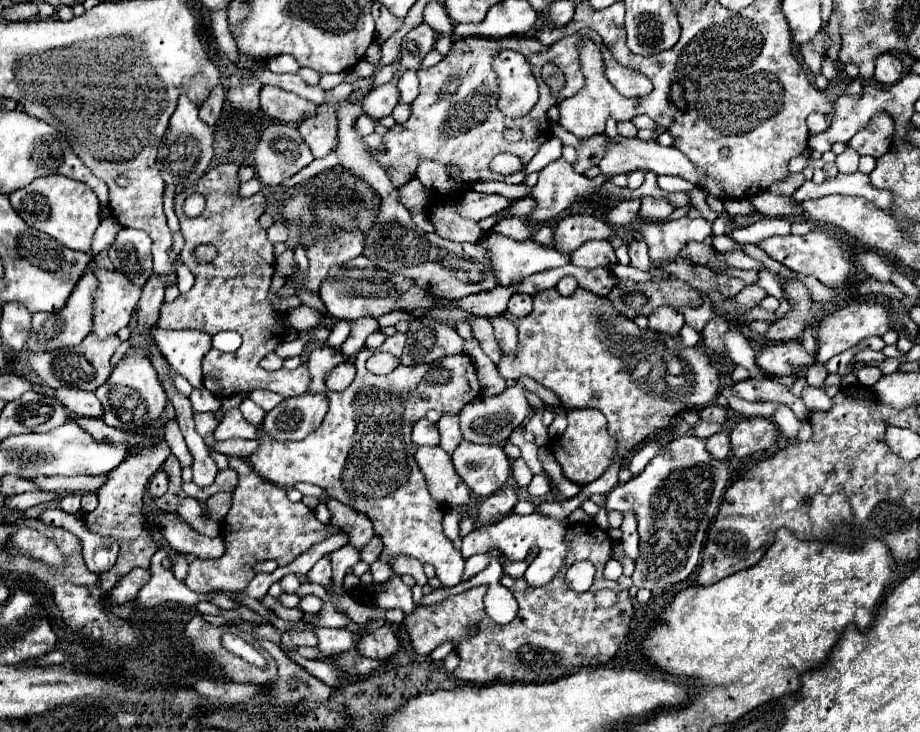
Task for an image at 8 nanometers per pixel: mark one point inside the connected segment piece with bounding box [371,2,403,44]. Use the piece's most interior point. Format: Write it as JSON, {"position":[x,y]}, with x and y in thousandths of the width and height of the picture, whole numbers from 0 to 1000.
{"position":[420,31]}

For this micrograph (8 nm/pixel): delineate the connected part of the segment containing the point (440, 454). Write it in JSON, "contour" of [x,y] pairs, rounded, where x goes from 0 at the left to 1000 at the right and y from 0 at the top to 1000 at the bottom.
{"contour":[[[455,609],[451,628],[462,648],[468,678],[482,691],[505,691],[512,686],[514,672],[497,650],[490,623],[479,609]]]}

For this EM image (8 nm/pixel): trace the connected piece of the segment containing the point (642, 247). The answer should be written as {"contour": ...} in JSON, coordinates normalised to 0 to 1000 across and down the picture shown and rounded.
{"contour":[[[688,325],[684,331],[684,352],[686,352],[686,363],[703,372],[708,363],[708,355],[703,350],[703,333],[699,331],[699,325]]]}

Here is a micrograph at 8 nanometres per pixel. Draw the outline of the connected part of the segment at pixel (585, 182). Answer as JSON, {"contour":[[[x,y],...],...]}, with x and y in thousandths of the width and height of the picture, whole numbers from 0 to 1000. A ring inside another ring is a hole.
{"contour":[[[612,216],[599,221],[597,227],[592,227],[592,230],[586,235],[586,246],[584,246],[584,251],[579,254],[579,260],[577,260],[577,268],[579,268],[582,276],[584,276],[584,284],[582,284],[582,290],[575,295],[575,303],[586,306],[586,303],[592,303],[592,301],[597,301],[597,298],[603,298],[608,290],[612,290],[612,287],[614,287],[616,281],[621,281],[623,276],[627,276],[627,273],[632,273],[632,270],[645,265],[651,254],[654,254],[657,247],[663,247],[673,255],[680,255],[682,239],[672,238],[660,246],[654,238],[651,238],[651,240],[640,245],[636,243],[634,238],[627,238],[627,235],[623,232],[623,227],[621,227],[618,221],[614,221]]]}

